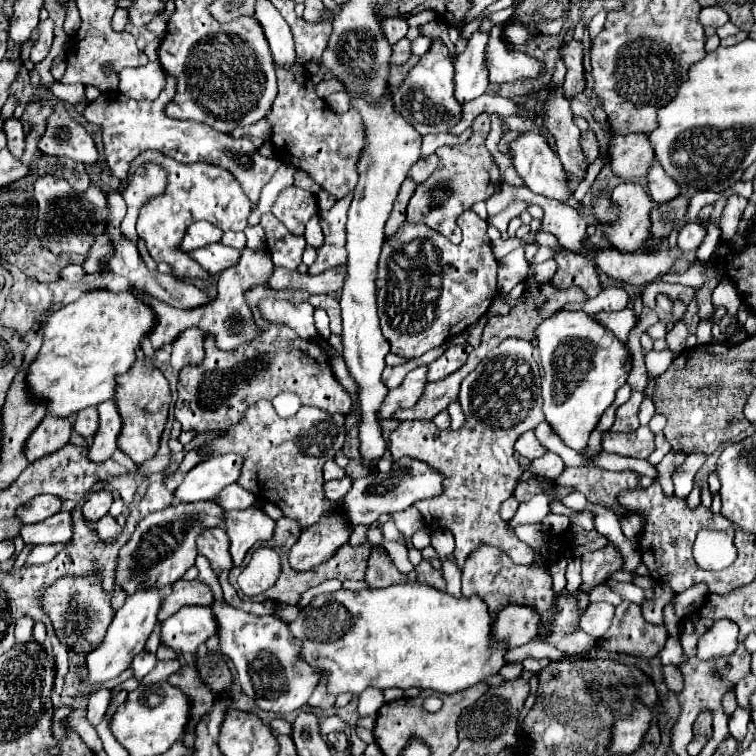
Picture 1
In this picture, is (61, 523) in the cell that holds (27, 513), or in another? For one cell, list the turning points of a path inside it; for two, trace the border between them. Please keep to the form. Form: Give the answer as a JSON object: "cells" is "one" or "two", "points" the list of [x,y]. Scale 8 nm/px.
{"cells":"two","points":[[24,524],[41,523],[42,520],[48,519],[50,516],[56,515],[57,513],[60,513],[62,511]]}

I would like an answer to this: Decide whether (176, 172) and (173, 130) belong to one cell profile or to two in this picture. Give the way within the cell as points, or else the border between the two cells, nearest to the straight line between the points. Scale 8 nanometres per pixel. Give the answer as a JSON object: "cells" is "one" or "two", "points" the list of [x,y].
{"cells":"two","points":[[125,181],[132,161],[146,150],[160,151],[167,157],[176,159],[184,164],[203,162],[204,164],[218,165],[231,173]]}

